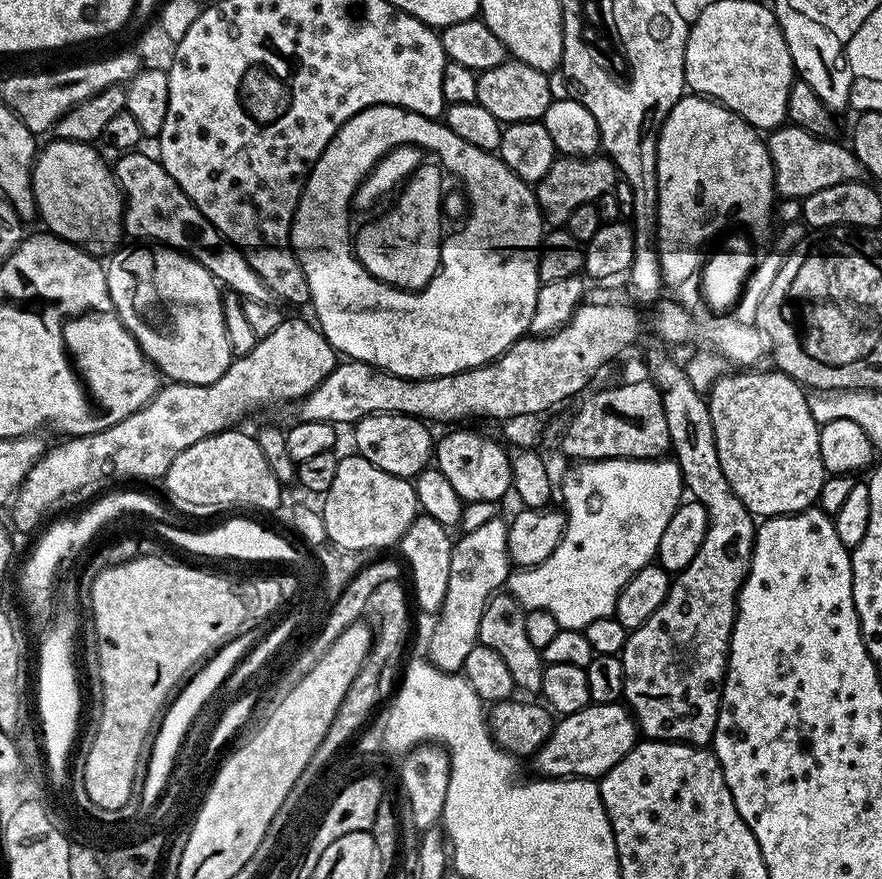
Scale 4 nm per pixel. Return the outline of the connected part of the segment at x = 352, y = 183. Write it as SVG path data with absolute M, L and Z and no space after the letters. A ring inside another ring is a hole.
M375 104L358 114L354 114L354 118L350 118L345 122L336 131L334 138L330 138L330 142L323 154L312 164L312 168L308 171L304 181L304 189L292 219L292 248L296 252L296 260L306 274L306 282L310 286L310 308L316 311L315 323L320 331L323 332L324 337L330 342L330 346L335 348L341 357L349 360L361 360L395 376L403 376L410 380L427 380L437 376L458 374L483 364L489 364L491 360L497 360L514 342L524 339L530 322L534 318L534 302L538 302L538 290L541 285L538 278L538 266L536 265L537 249L539 249L542 239L542 227L540 228L540 224L542 225L542 217L540 208L536 205L536 194L533 185L527 184L522 178L518 178L518 174L511 172L499 155L486 150L478 150L478 146L470 146L470 142L465 142L464 139L458 138L458 134L454 134L454 130L450 130L439 119L431 120L422 114L414 114L410 110L399 108L397 104ZM404 144L412 144L414 147L423 149L428 154L433 152L437 156L435 159L438 161L440 168L448 174L453 172L464 183L464 188L468 191L468 204L472 207L468 212L468 221L452 237L449 238L448 236L441 243L440 268L437 270L436 276L420 291L396 288L394 285L387 284L384 281L373 279L373 276L364 269L362 262L356 257L353 251L353 237L350 235L350 232L348 234L348 207L353 207L360 184L363 183L365 176L371 172L372 168L392 148L402 147Z

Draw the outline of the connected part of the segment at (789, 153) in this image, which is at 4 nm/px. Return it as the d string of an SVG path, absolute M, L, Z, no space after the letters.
M781 126L767 137L768 153L772 159L772 169L776 175L776 191L781 197L803 201L810 194L818 194L818 190L826 190L826 186L838 186L842 182L861 179L865 175L864 167L852 153L851 147L835 144L835 139L815 136L801 128Z

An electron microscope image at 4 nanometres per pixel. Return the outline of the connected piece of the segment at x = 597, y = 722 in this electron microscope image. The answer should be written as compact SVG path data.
M623 703L587 704L569 716L560 716L555 728L534 755L536 768L544 778L599 778L623 758L638 742L632 713Z

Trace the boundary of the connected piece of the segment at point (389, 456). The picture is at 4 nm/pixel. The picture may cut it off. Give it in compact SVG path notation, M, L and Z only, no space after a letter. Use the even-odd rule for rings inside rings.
M397 412L370 414L351 429L352 440L356 443L355 455L366 458L366 462L374 462L374 466L386 470L386 474L415 478L429 465L434 452L434 438L427 428L415 416L403 416Z

